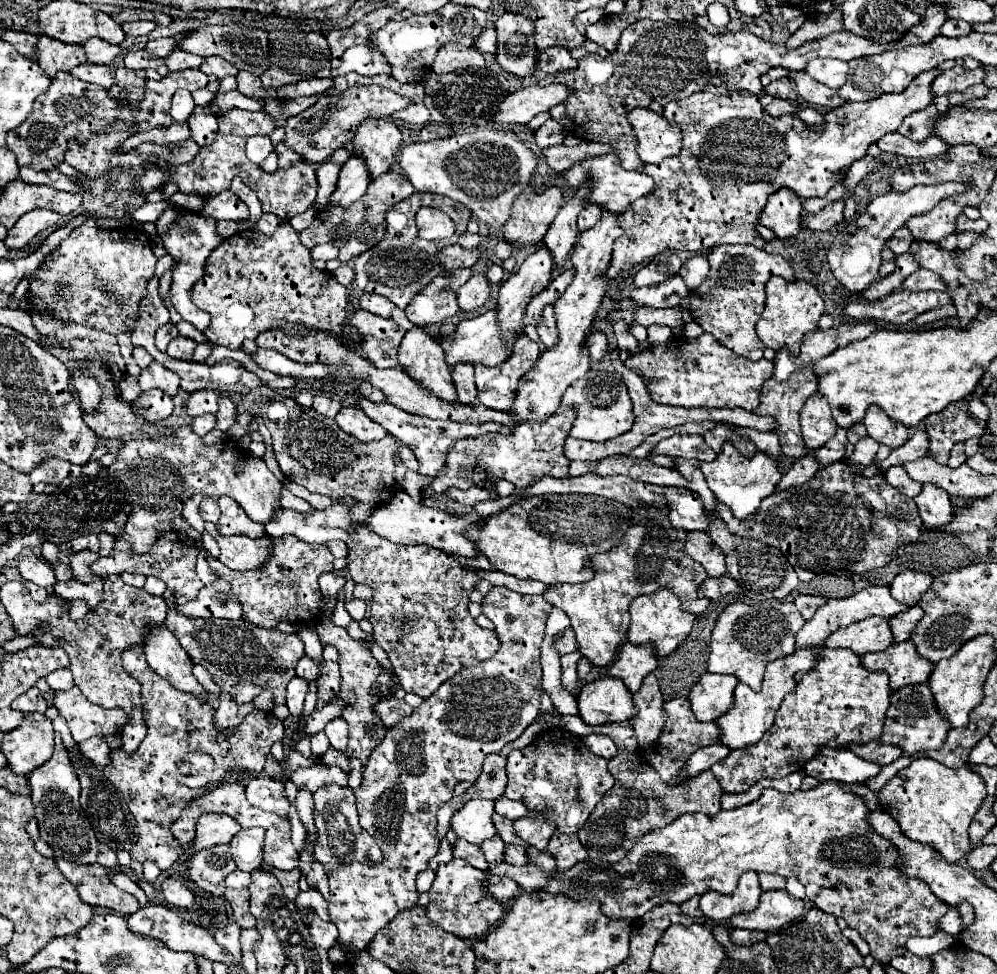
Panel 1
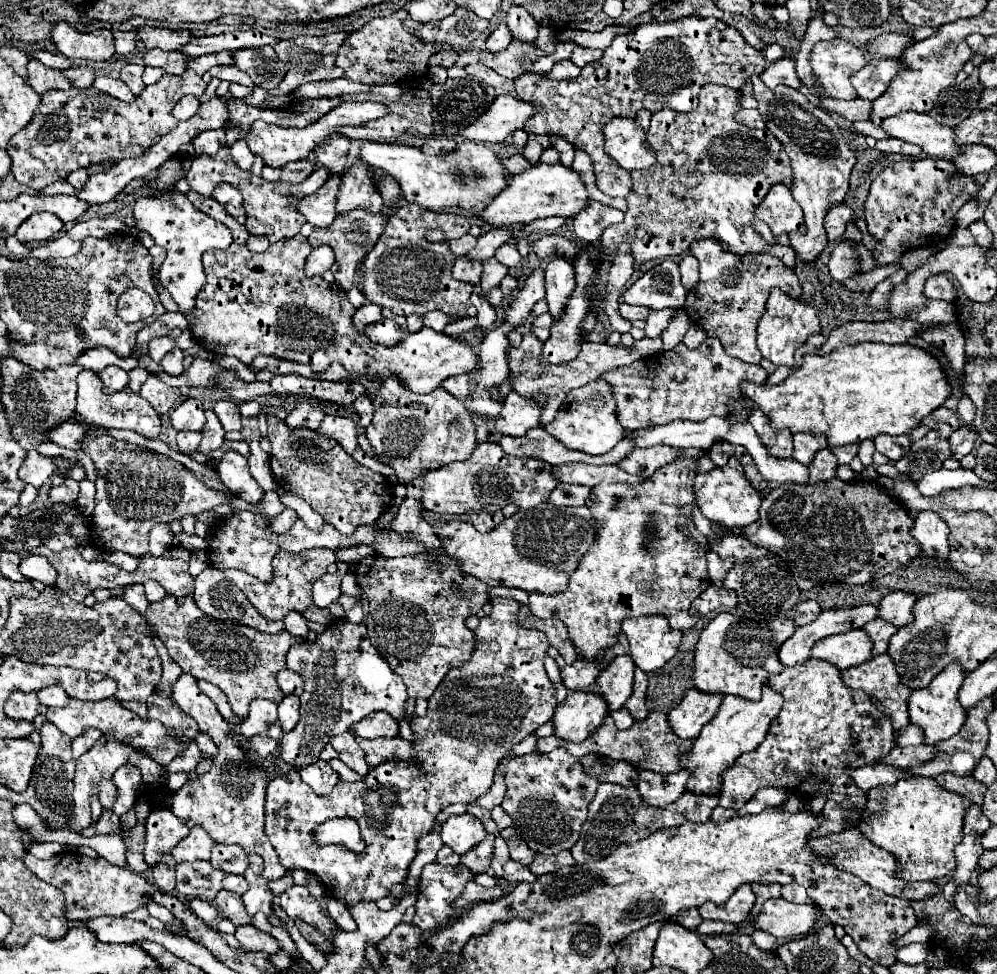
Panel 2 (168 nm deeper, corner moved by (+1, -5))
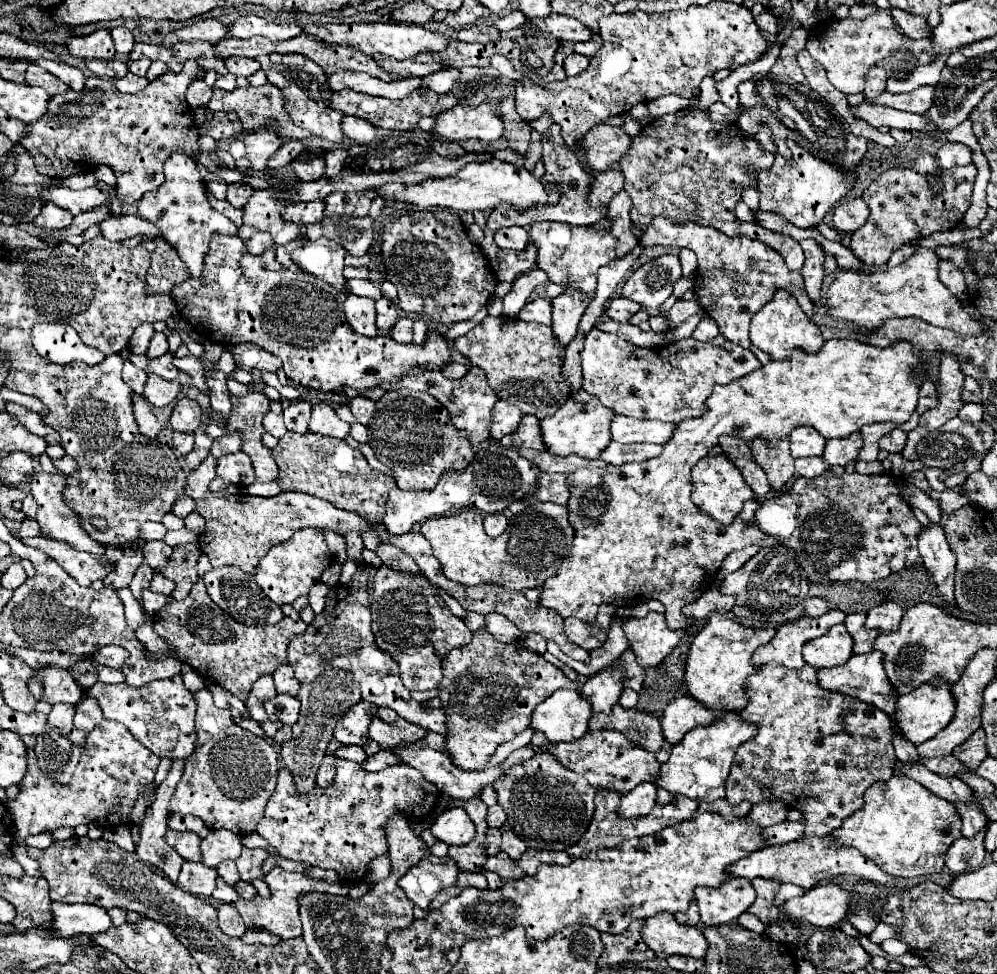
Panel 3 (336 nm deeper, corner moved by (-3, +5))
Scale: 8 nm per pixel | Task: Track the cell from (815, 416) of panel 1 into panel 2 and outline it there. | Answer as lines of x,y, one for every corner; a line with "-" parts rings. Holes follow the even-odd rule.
798,432
798,434
794,434
794,454
792,456
794,456
794,460
808,466
812,462
814,454
826,446
828,446
826,436
812,434
812,432

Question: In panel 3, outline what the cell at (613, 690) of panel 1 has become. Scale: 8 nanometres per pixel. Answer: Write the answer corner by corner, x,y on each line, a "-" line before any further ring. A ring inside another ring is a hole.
558,690
548,700
544,700
542,704
538,704
534,708
530,728
534,732
542,732
546,736
546,740
552,742
552,744
556,744
556,742
576,742
588,732
590,716
592,716
592,706
590,706
588,700
584,700
584,696
580,696
580,692

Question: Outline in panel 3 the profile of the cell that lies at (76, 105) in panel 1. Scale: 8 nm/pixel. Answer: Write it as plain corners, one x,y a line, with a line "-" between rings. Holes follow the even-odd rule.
184,62
180,74
166,72
158,80
150,82
138,94
120,94
120,90
116,90
116,86
112,86
110,80
100,80
92,76
86,80
82,92
68,90
64,94
50,98
48,112
38,122
28,126
30,134
24,136
20,144
34,158
36,170
50,178
68,178
78,172
90,172
92,168
106,164
108,168
114,170
118,178
116,198
122,204
134,204
146,192
156,190
164,182
162,166
172,152
190,154
192,160
196,160
202,154
202,148
198,144
200,132
196,122
192,122
192,112
188,112
188,104
186,104
186,90
194,80
198,68
200,66
196,62

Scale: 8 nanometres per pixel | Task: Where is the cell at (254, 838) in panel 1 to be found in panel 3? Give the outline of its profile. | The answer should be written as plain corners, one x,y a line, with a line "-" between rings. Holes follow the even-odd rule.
210,830
208,836
200,844
202,864
216,868
222,860
236,860
240,856
242,844
240,836
230,830

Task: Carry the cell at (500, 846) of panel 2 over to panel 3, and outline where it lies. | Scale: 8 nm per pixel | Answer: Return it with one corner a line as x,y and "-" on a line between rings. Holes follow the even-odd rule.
488,828
486,830
484,852
488,852
488,856
494,856
494,854
500,852
500,830
498,828

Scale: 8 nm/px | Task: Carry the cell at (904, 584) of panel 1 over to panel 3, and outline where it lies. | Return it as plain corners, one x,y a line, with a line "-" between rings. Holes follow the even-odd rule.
886,602
886,604
882,604
882,606
868,612
864,626
874,628
878,632
892,632
892,630
896,630
900,626
902,614
904,614
904,610
902,610
900,604

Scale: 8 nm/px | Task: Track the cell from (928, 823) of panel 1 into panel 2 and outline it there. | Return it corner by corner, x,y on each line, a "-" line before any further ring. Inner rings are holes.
914,776
898,780
896,784
882,784
872,788
868,792
866,808
860,816
858,828
860,832
870,838
876,846
892,852
900,864
898,876
904,880
938,880
942,876
948,876
956,868
956,854
954,846
960,844
962,836
962,824
964,824
964,812
968,810
968,798
956,796
954,792
948,792
946,788
940,788
934,778
928,776

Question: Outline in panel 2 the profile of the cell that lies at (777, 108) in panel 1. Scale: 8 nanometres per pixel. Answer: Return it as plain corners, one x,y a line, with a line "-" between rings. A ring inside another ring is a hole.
740,109
734,117
748,128
766,128
766,124
757,109

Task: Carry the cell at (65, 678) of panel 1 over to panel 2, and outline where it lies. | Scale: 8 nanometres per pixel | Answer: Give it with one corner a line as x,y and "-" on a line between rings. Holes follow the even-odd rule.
48,686
38,692
38,700
46,706
64,706
68,704
68,694
60,686

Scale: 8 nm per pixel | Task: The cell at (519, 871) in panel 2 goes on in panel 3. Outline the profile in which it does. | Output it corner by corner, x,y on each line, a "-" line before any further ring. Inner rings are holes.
500,852
496,856
490,856
484,862
484,870
496,872
504,880
518,880
518,878
524,876
524,872
516,866
516,862
512,858
508,858
508,854
504,854
504,852

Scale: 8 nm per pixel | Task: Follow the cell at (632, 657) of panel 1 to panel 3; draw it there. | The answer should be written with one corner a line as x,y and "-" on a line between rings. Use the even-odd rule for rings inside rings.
612,664
610,668
600,670
596,676
590,676
586,684
580,688
580,694
590,700
592,714
608,714
612,706
618,702
620,694
624,690
622,682
622,670
618,664

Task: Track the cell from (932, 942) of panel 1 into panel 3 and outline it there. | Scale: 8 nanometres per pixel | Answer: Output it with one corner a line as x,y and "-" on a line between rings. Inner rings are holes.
892,938
892,940
884,940
880,946
882,946
882,950
884,950
886,954
890,954
890,956
900,956
900,954
908,952
908,946
906,946
904,942
896,940
896,938

